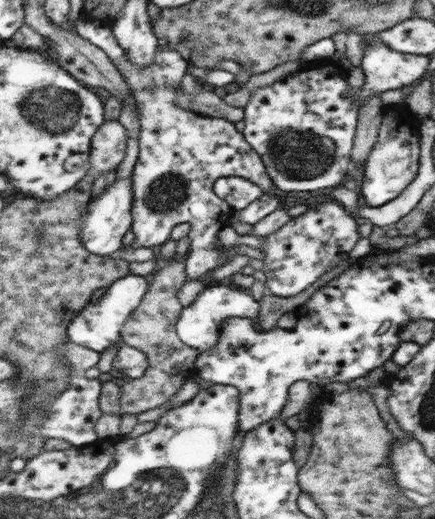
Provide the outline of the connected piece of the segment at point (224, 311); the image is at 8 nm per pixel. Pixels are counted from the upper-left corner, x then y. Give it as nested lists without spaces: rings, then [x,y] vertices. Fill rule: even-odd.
[[[228,281],[221,282],[215,286],[206,286],[191,305],[181,310],[176,321],[176,332],[185,345],[205,351],[216,344],[223,320],[230,317],[248,318],[254,322],[254,327],[257,327],[255,321],[258,319],[259,312],[259,302],[253,298],[249,291],[233,286]]]

